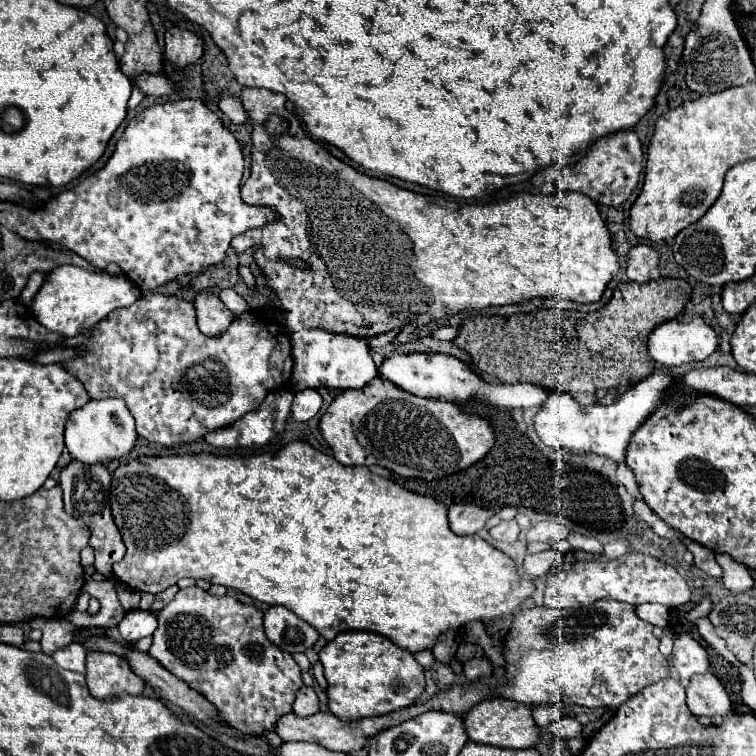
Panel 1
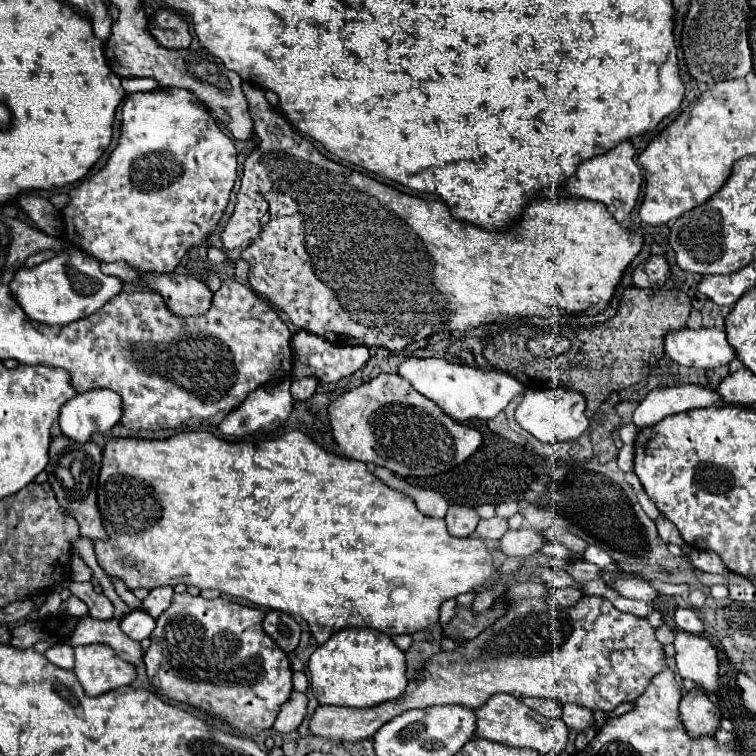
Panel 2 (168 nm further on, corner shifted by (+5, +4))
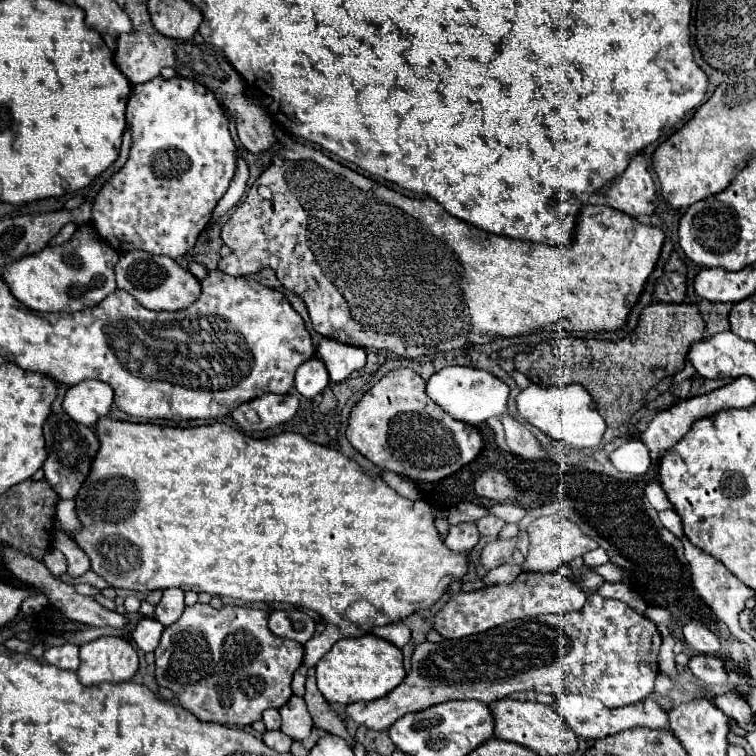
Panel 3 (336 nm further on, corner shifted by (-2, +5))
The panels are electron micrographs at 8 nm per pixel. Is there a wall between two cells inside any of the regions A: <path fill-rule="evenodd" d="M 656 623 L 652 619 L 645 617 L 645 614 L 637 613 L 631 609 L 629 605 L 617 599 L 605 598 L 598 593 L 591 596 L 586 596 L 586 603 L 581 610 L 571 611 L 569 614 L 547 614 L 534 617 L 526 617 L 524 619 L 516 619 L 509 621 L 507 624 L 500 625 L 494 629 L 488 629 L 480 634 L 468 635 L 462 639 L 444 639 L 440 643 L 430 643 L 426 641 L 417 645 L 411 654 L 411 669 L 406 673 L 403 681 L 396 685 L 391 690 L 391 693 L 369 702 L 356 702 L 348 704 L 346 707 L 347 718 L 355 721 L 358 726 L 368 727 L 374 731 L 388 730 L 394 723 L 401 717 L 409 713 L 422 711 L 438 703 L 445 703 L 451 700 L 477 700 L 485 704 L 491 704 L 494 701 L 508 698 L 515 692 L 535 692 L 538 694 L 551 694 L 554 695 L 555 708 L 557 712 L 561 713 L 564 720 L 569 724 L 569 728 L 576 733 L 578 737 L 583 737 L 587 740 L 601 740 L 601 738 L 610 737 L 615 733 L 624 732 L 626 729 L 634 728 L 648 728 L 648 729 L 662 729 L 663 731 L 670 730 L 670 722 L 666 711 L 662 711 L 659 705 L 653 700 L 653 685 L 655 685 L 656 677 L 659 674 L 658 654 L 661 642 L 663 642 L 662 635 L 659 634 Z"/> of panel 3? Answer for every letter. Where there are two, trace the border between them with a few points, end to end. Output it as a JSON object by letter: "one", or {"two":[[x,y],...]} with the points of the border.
{"A":{"two":[[652,695],[616,708],[609,708],[600,700],[585,694],[570,693],[556,698]]}}

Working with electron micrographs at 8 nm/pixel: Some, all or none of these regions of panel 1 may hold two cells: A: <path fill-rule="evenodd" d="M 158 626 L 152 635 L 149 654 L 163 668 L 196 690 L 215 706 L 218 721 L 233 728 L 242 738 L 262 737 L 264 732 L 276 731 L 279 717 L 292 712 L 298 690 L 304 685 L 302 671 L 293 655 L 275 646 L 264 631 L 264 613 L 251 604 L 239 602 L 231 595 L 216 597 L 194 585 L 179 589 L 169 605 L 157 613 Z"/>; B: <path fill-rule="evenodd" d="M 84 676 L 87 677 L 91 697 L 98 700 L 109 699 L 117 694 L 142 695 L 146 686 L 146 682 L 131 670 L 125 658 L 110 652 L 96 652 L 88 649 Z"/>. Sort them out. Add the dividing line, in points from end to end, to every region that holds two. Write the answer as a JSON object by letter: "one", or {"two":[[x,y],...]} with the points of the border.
{"A":"one","B":"one"}

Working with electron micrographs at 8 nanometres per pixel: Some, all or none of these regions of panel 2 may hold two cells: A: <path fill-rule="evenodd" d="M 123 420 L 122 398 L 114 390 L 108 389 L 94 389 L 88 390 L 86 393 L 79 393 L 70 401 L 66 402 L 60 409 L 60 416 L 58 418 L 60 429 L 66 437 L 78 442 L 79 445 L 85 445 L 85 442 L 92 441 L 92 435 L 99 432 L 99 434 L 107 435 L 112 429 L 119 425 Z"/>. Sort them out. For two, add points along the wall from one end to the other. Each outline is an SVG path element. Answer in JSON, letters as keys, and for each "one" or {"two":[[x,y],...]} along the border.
{"A":"one"}

